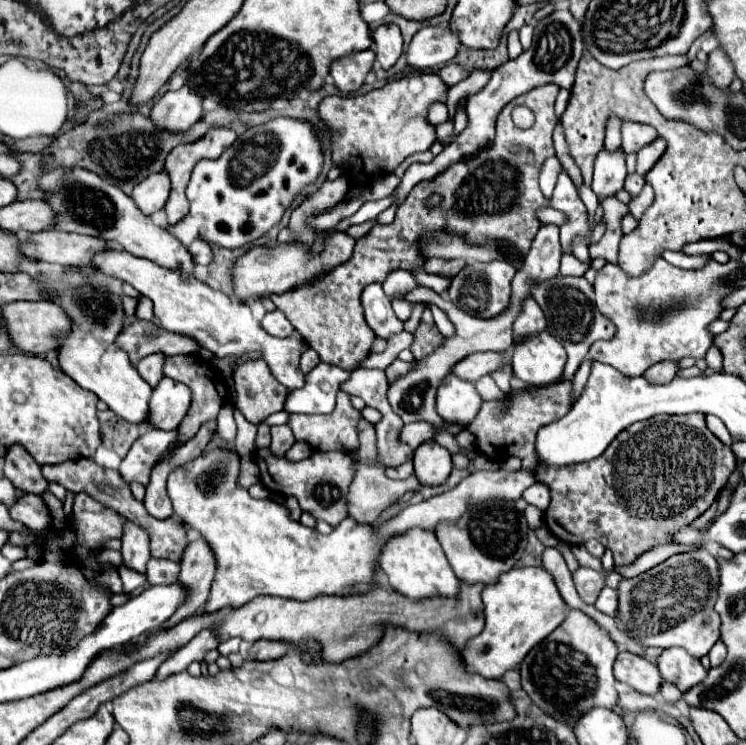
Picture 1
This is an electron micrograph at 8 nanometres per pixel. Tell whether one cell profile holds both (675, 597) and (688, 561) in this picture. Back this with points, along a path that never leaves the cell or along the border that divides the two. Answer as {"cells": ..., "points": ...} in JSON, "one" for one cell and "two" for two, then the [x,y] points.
{"cells":"one","points":[[678,579]]}

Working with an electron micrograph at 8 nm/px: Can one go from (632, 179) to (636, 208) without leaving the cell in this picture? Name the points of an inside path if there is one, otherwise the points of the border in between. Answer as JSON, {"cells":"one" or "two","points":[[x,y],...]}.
{"cells":"two","points":[[632,199],[635,199],[637,196],[639,196],[639,194],[643,191],[643,188],[646,186],[646,183]]}

